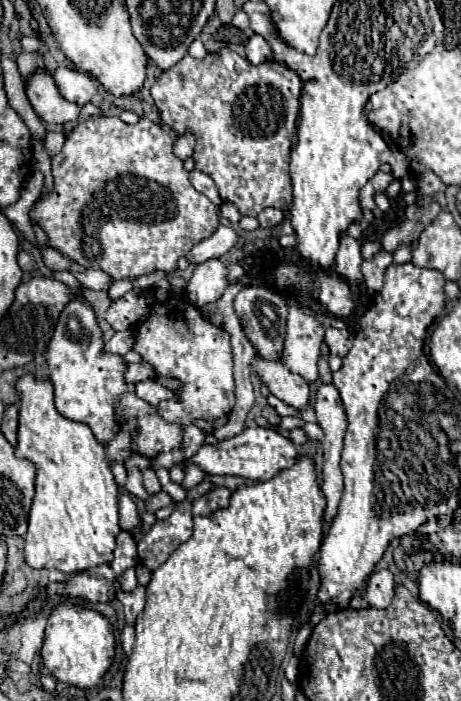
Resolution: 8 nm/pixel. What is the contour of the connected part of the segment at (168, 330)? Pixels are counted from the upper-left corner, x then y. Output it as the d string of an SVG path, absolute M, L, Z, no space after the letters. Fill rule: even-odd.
M170 299L166 303L152 305L152 313L148 321L138 325L136 329L136 345L134 351L142 355L144 361L152 363L160 375L176 377L184 381L184 389L176 391L178 401L162 401L158 405L158 413L168 423L184 425L184 441L178 451L160 453L152 459L152 469L170 469L176 463L182 463L184 457L190 459L200 445L204 445L204 431L194 425L194 419L214 421L224 417L234 407L234 379L232 379L232 349L230 337L224 329L206 321L194 307L190 307L182 299Z

